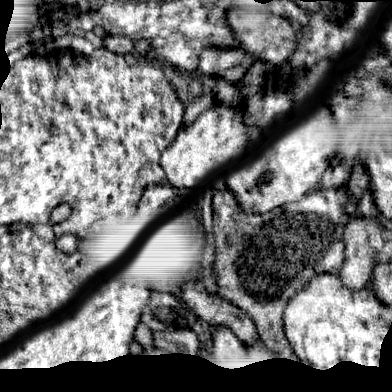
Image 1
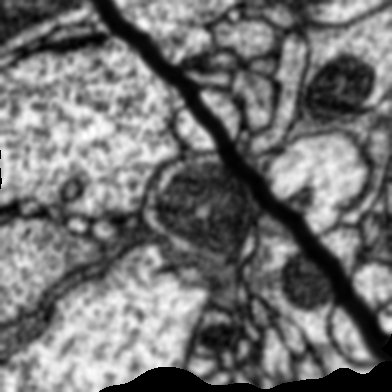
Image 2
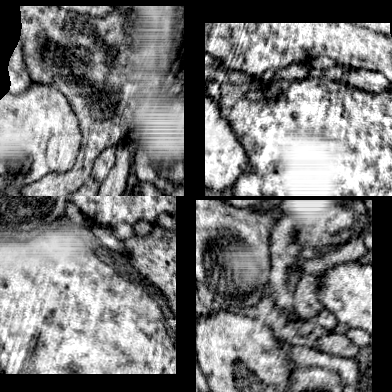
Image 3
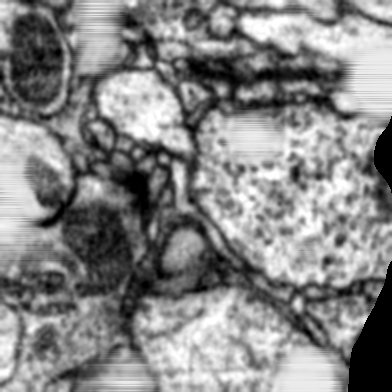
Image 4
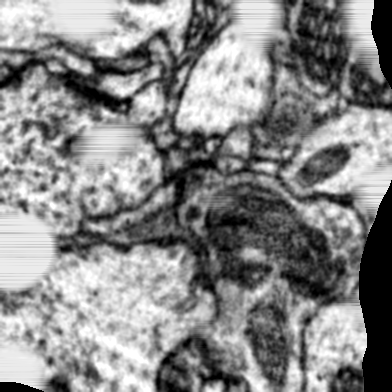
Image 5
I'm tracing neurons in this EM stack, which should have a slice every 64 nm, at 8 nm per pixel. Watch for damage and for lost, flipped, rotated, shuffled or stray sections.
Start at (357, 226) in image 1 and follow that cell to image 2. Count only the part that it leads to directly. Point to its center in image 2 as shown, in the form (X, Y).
(373, 284)

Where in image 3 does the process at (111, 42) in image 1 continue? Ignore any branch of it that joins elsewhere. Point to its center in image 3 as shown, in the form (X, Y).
(296, 71)

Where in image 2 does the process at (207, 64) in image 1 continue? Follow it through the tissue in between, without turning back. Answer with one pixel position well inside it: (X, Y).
(257, 93)

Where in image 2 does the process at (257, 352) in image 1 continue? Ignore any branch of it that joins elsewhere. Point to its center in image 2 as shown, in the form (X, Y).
(308, 373)

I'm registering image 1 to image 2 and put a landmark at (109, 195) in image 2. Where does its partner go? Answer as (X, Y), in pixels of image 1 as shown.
(98, 220)

